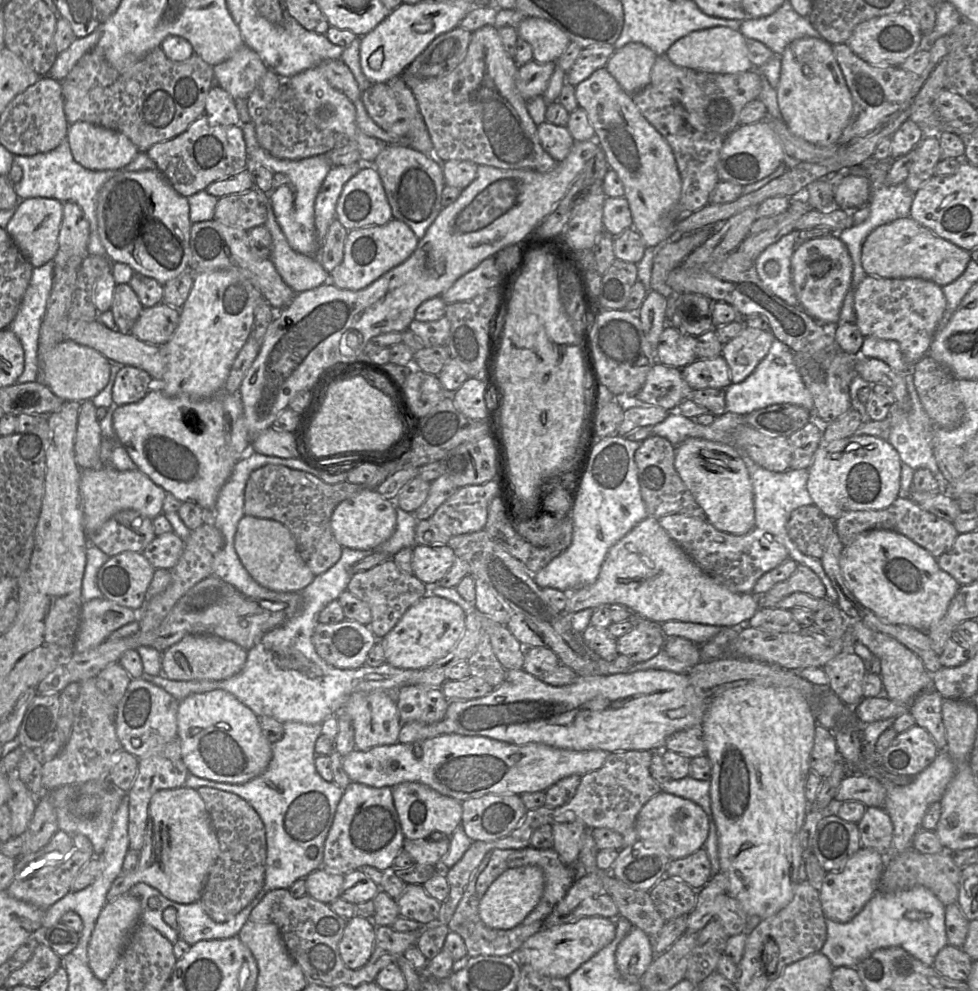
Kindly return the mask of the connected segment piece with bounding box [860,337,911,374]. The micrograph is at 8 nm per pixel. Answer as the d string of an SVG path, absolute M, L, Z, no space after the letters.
M865 338L860 357L881 360L900 374L911 373L911 366L906 363L898 342L893 340Z

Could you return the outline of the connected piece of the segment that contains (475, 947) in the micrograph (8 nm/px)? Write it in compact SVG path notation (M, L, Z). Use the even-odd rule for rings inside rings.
M488 852L483 858L478 868L474 871L465 892L450 920L448 927L450 931L458 933L464 940L467 947L467 955L476 957L480 955L486 956L514 956L522 944L535 933L543 930L543 921L536 921L529 925L520 924L512 929L494 929L484 924L479 915L480 899L476 892L476 882L479 875L487 867L491 857Z

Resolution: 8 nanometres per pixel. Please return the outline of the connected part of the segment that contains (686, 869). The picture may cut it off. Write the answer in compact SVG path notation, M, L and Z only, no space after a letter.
M704 848L683 858L671 860L666 875L678 878L696 891L702 889L711 879L711 864Z

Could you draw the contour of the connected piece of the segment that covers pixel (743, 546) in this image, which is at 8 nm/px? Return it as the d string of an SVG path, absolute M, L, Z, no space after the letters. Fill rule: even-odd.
M682 514L658 518L660 526L714 581L736 593L753 593L756 581L789 558L788 550L771 534L757 527L744 535L722 532L707 520Z

